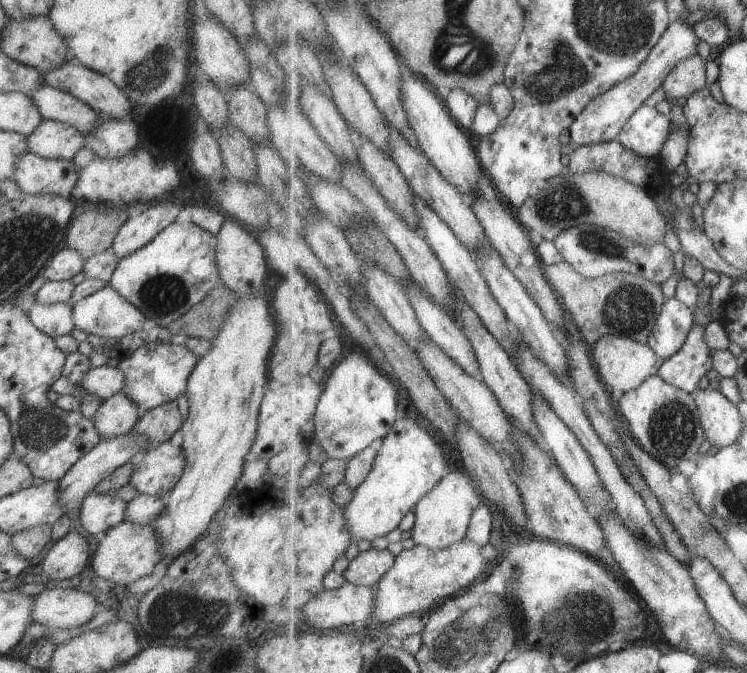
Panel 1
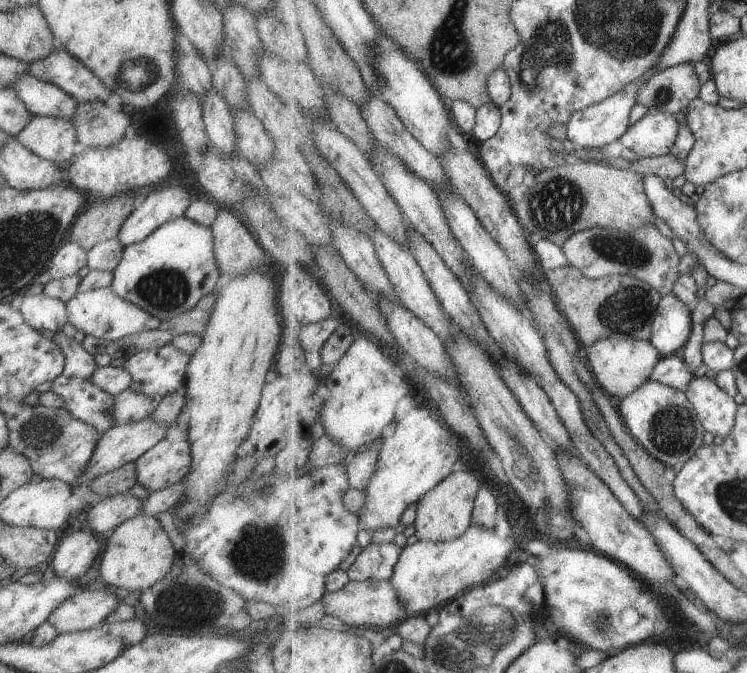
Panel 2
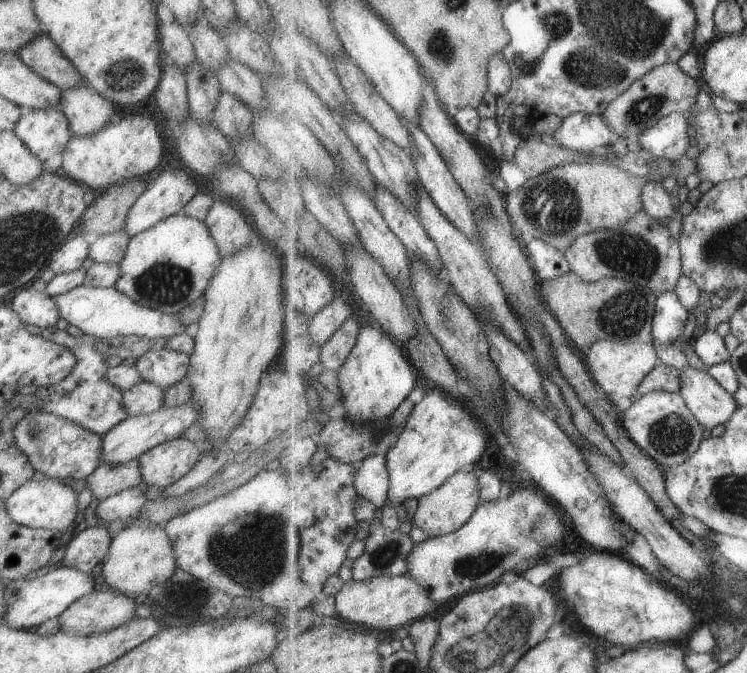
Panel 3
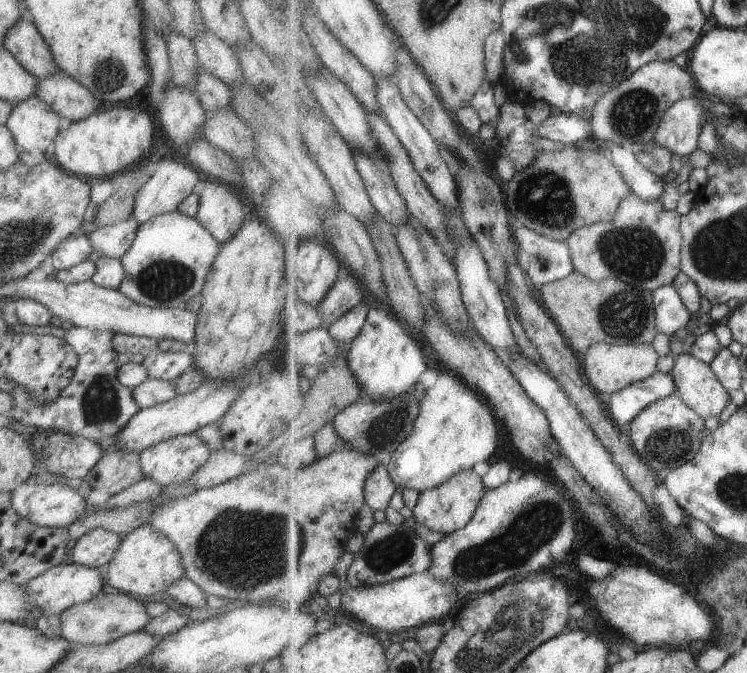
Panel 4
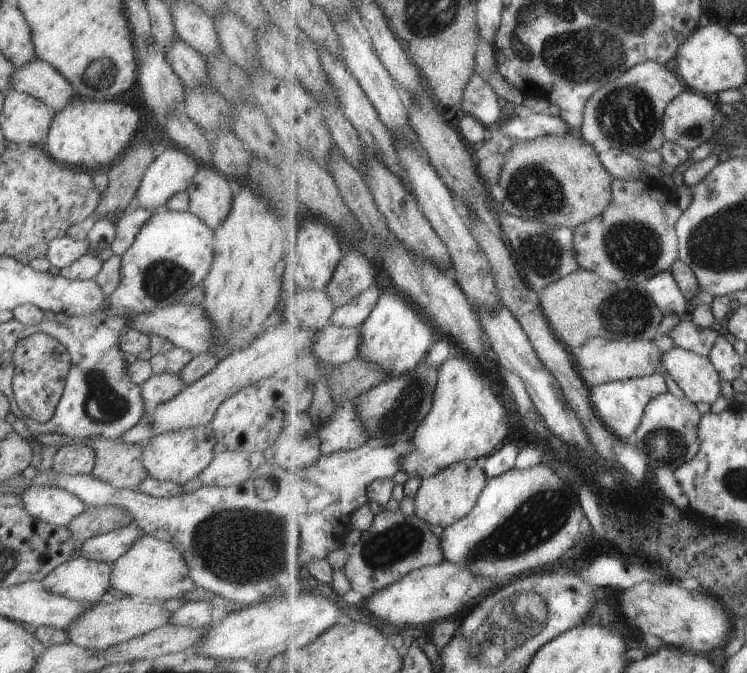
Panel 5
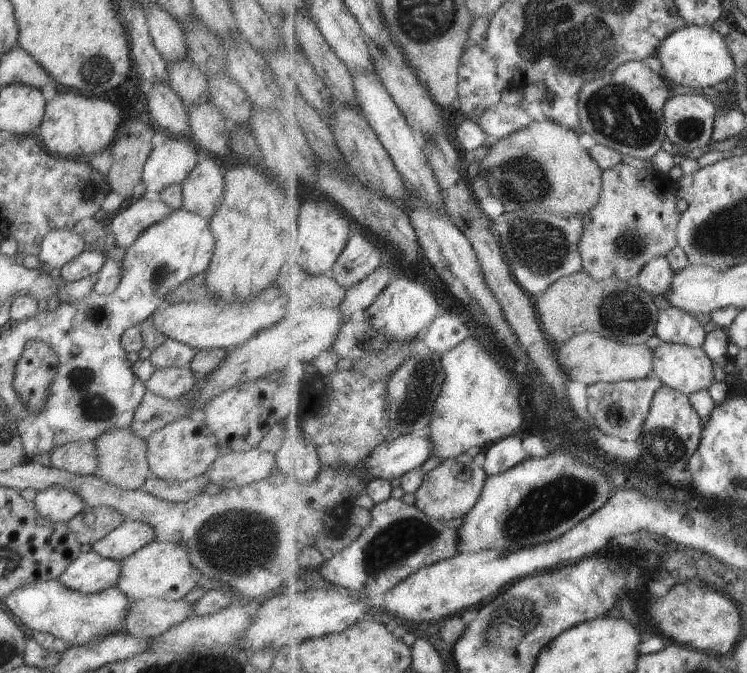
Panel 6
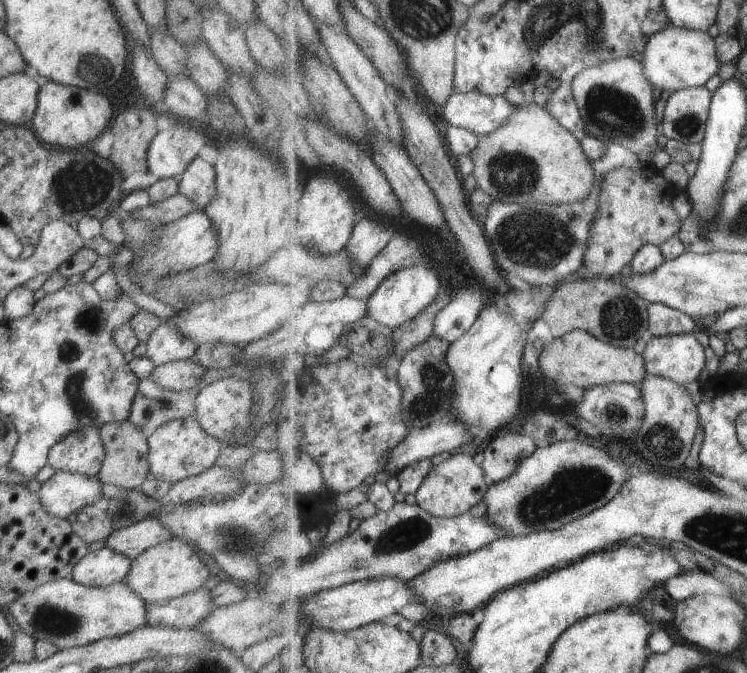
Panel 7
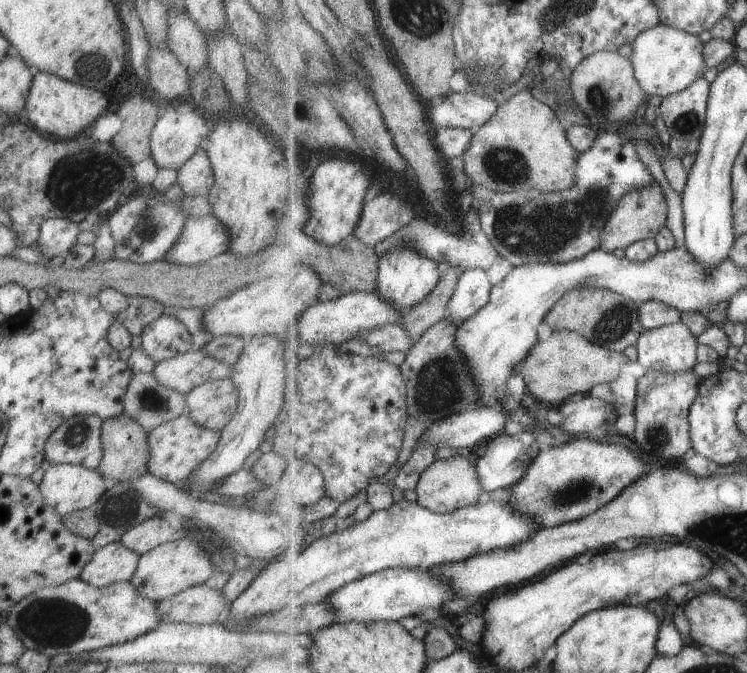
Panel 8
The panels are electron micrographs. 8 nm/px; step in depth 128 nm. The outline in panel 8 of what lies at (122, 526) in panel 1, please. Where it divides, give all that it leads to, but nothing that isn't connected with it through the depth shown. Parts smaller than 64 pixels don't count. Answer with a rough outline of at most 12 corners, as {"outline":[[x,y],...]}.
{"outline":[[197,537],[140,554],[129,582],[157,604],[213,569]]}

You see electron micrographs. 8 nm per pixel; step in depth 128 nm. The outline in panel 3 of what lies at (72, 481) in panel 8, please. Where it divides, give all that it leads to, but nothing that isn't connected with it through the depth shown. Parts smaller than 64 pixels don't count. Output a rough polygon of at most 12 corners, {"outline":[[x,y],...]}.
{"outline":[[58,479],[29,480],[4,501],[20,526],[67,529],[77,498]]}

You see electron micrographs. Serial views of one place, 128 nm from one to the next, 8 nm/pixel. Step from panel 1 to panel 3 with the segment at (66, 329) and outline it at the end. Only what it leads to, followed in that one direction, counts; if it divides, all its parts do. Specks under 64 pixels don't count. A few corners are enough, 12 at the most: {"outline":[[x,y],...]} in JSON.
{"outline":[[15,291],[10,309],[25,324],[51,328],[60,318],[53,297]]}

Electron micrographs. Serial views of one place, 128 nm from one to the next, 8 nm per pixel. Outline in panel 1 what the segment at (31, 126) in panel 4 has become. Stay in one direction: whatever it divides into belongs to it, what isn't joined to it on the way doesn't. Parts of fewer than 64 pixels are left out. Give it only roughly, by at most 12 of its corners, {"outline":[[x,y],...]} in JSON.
{"outline":[[42,119],[24,139],[43,159],[69,160],[85,147],[73,126]]}

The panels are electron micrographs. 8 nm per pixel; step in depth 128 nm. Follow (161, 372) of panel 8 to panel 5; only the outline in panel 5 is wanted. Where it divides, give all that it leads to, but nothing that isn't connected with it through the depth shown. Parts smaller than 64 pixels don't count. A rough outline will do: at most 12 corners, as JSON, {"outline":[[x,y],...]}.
{"outline":[[152,374],[140,384],[146,407],[169,400],[184,386],[176,374]]}

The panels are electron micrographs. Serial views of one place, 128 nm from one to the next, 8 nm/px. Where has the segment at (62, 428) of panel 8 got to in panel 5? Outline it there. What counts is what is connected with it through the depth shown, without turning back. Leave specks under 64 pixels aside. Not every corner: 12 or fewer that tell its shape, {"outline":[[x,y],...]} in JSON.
{"outline":[[87,444],[63,445],[53,456],[56,473],[87,475],[95,451]]}

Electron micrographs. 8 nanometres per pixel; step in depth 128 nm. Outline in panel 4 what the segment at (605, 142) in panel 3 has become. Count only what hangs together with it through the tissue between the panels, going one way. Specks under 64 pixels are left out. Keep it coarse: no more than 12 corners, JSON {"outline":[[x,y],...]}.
{"outline":[[562,112],[537,127],[537,136],[573,146],[593,140],[590,119]]}

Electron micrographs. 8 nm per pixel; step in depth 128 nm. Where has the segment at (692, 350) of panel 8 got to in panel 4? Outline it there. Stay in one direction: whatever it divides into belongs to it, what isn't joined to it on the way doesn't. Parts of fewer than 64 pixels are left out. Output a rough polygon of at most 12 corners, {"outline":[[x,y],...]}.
{"outline":[[692,354],[671,371],[677,393],[699,416],[719,416],[731,394]]}

